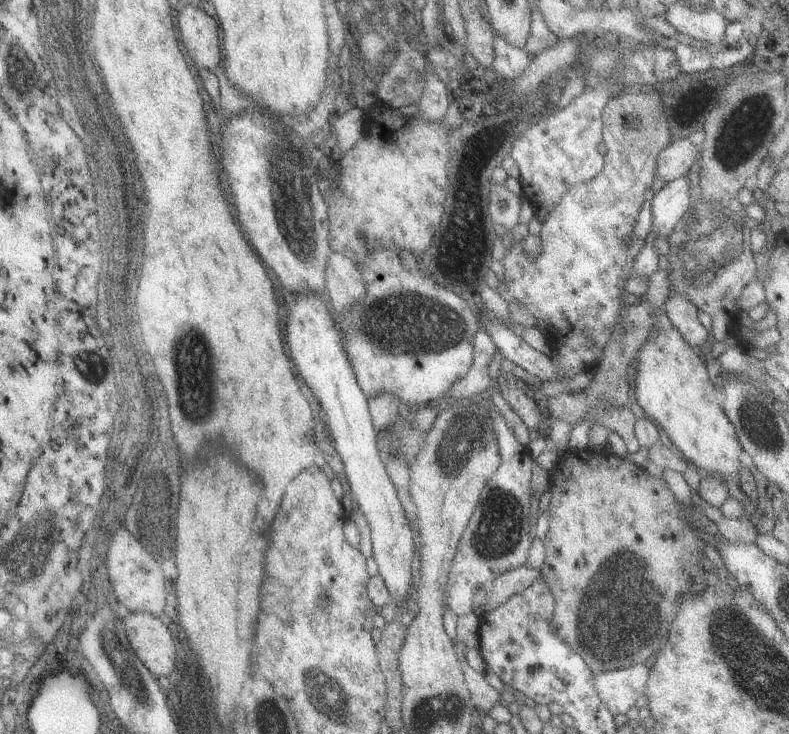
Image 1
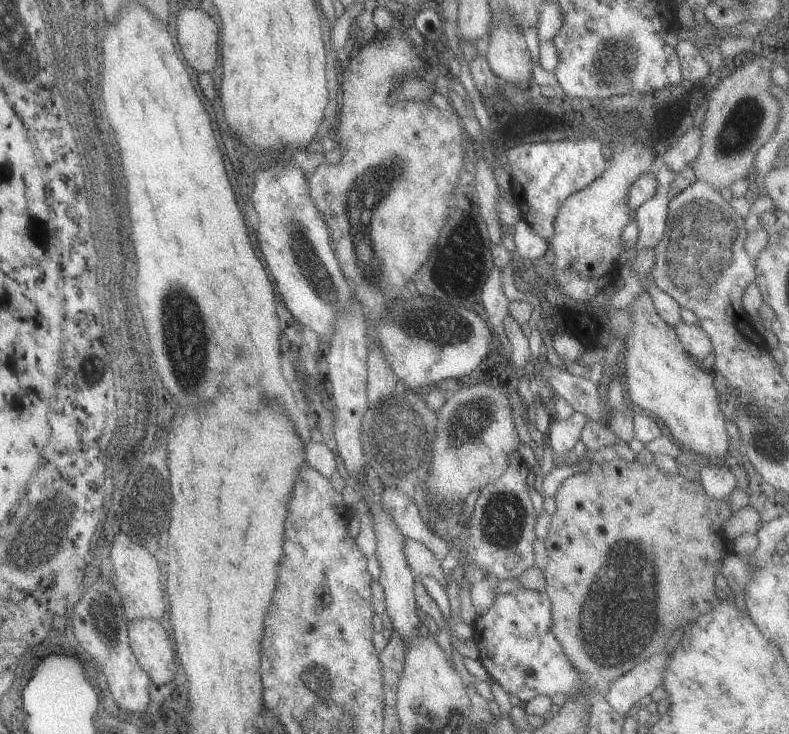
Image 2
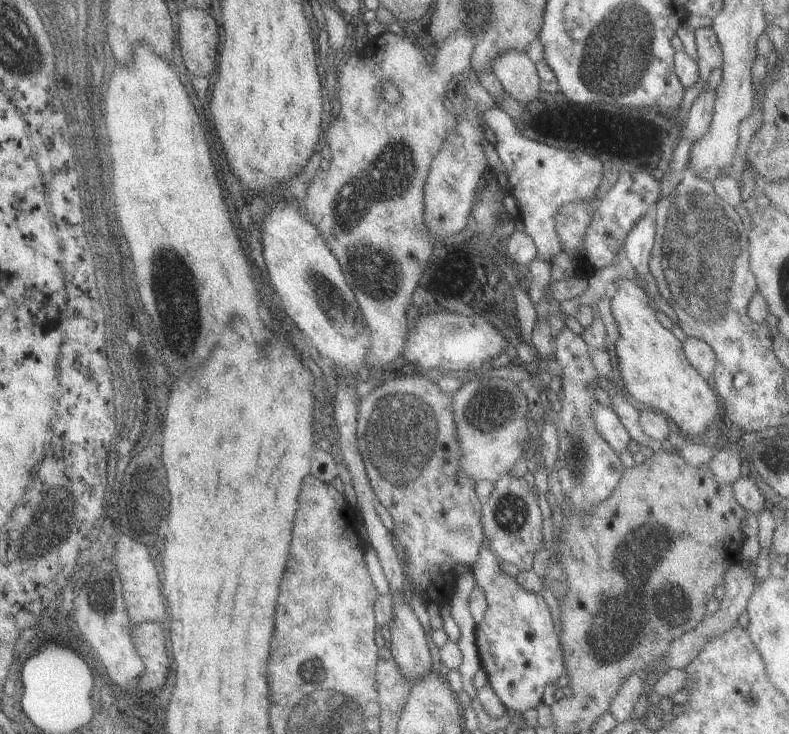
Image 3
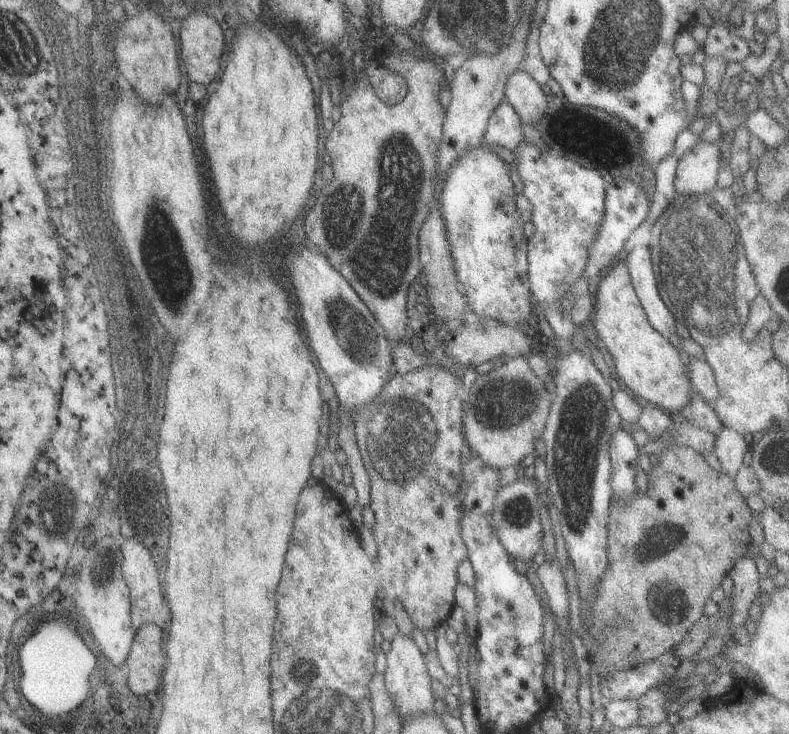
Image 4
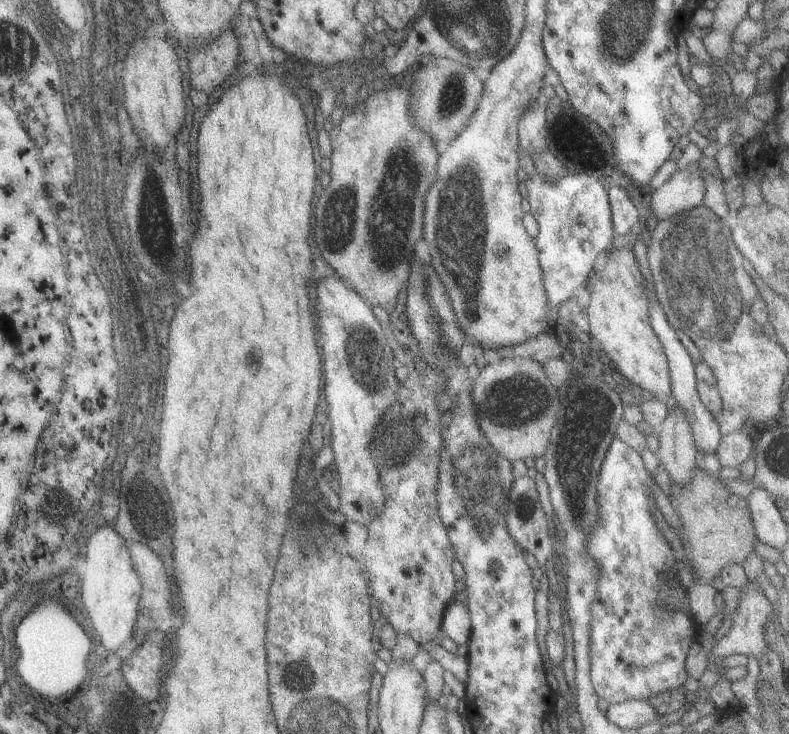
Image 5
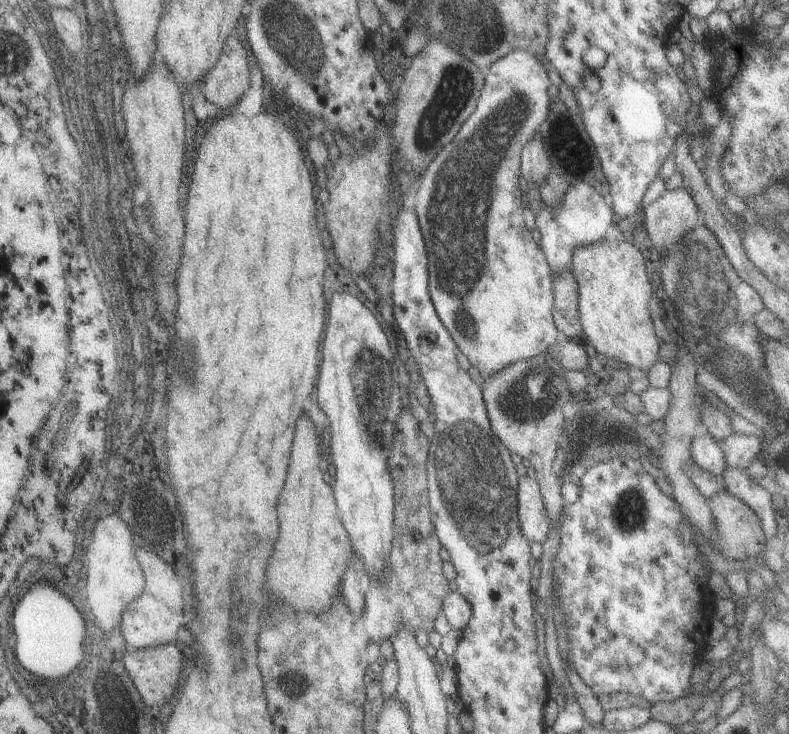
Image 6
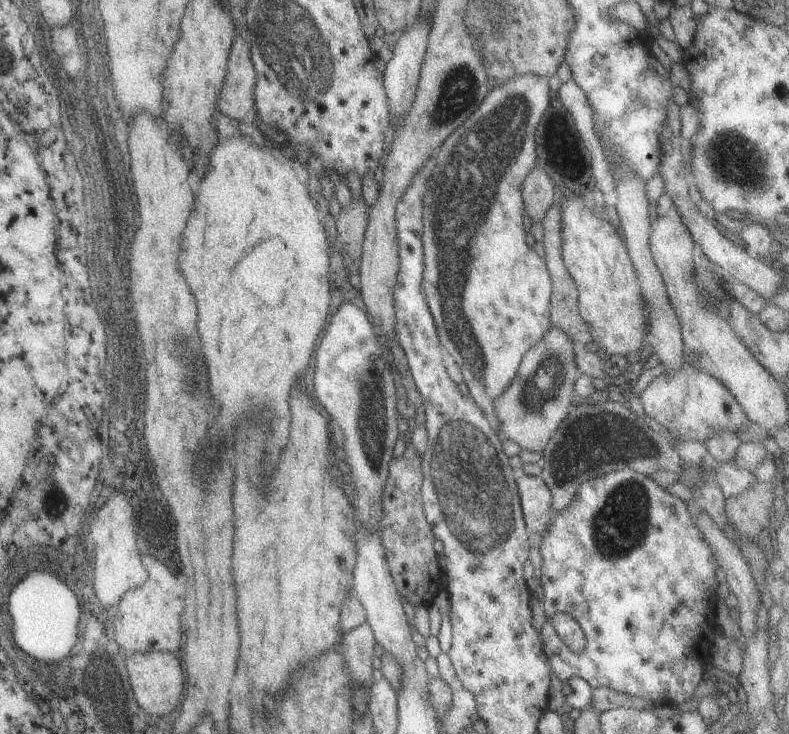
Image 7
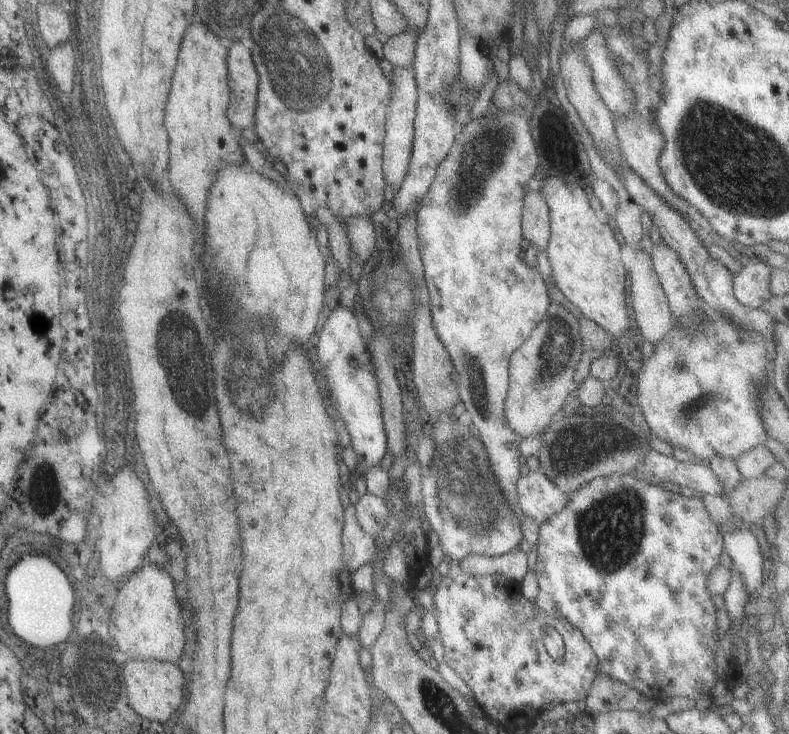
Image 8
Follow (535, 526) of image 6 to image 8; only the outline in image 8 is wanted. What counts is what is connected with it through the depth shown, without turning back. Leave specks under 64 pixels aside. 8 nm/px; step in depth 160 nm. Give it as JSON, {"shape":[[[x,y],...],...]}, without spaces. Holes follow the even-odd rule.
{"shape":[[[540,470],[528,472],[515,483],[516,505],[522,518],[532,518],[537,523],[559,512],[570,499]]]}

